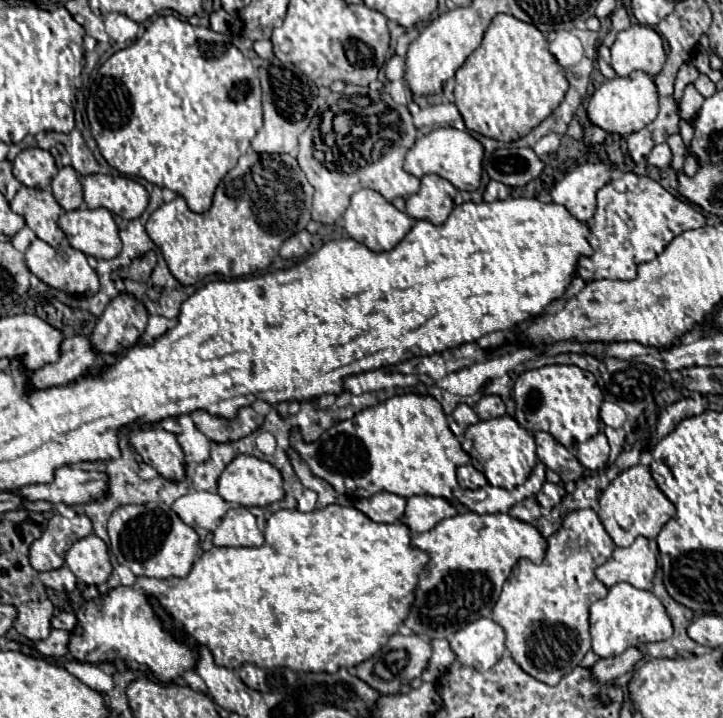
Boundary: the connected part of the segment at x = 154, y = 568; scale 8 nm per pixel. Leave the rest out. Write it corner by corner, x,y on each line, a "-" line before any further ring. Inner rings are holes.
145,505
119,507
111,515
107,531
113,555
137,577
153,577
153,579
185,577
191,571
197,555
201,553
197,533
189,525
185,525
171,509
161,507
149,509

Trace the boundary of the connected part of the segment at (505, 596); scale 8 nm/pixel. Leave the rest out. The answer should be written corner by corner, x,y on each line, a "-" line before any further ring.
593,509
571,511
563,521
563,525
559,527
559,531
555,531
555,535
547,539
547,543
549,543
549,549
543,563
535,565
529,559
519,559
513,573
503,585
501,597
493,607
491,619
503,627
507,635
505,645
511,657
515,659
515,663
519,663
519,667
531,677
535,677
537,681
543,681
547,685
557,685
559,679
571,669
575,669
585,657
585,653
591,649
589,607
591,603
607,595
607,587
601,581
597,581
595,569
611,557
615,543
607,535
603,523
599,521

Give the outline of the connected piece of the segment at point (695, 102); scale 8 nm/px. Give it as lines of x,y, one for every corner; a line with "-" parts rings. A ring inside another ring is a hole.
687,85
685,87
685,93
679,101
679,115
685,123
693,125
695,119
697,119
697,113
701,111
701,105
703,105
703,95
693,87
693,85

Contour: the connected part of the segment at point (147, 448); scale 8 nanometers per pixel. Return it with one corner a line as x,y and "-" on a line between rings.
143,427
129,433
129,443
135,453
165,479
183,479
185,457
177,437
161,427

